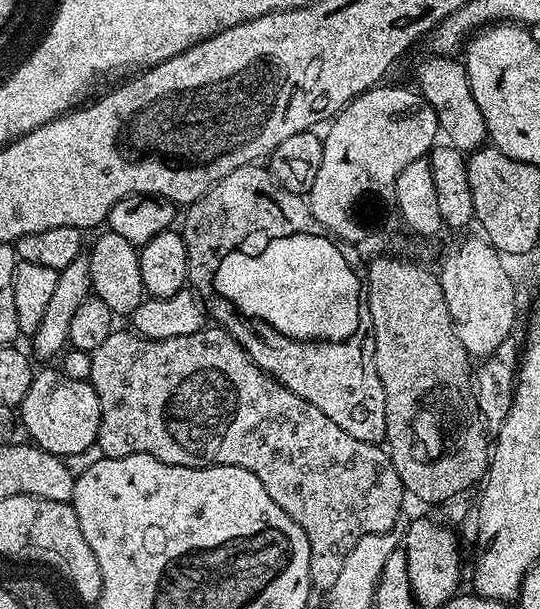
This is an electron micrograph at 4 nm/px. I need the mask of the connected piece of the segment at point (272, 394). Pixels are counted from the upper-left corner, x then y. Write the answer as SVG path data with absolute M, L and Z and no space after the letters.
M212 325L205 326L204 330L198 333L186 333L186 337L166 337L165 339L148 339L145 335L132 331L113 330L110 337L106 337L106 341L102 341L102 345L98 345L98 349L92 352L92 364L90 365L90 382L94 393L98 393L98 405L100 406L100 424L98 425L98 437L96 444L102 449L102 453L106 459L125 459L131 455L149 455L158 461L162 461L166 465L182 465L183 467L241 467L250 473L254 473L254 477L258 477L258 481L262 481L262 485L266 489L266 493L270 493L270 497L274 497L274 505L278 505L278 509L282 509L282 513L290 516L294 522L306 533L306 541L310 541L310 581L313 588L317 592L327 593L334 585L334 581L338 581L338 576L342 574L342 565L346 562L346 557L350 557L350 549L354 549L354 545L358 545L358 541L362 541L362 537L367 535L383 535L393 530L392 526L400 519L400 510L404 507L404 499L406 500L406 492L402 481L398 477L398 469L394 469L392 464L392 456L388 454L383 446L375 443L367 443L366 441L358 441L358 437L350 437L350 433L346 433L346 429L334 425L334 421L330 421L330 417L326 417L326 413L322 413L322 409L318 409L310 401L306 401L302 397L298 397L298 393L290 393L290 389L286 389L273 375L265 373L254 360L248 356L248 352L242 349L242 345L238 345L236 336L225 331L223 326Z

